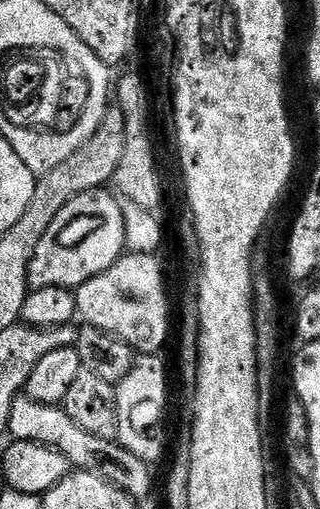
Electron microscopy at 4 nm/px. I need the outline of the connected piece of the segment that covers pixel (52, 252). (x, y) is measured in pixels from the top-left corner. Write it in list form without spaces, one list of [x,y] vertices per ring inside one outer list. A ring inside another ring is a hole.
[[[107,188],[90,190],[69,200],[69,204],[57,212],[57,220],[49,224],[49,232],[41,236],[41,244],[37,244],[37,252],[33,252],[29,264],[28,287],[31,290],[50,286],[78,288],[108,270],[126,250],[125,216],[120,199]]]

